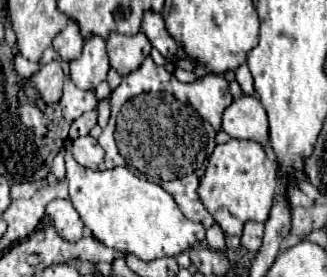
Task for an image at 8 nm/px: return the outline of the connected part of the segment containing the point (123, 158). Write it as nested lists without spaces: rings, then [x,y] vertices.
[[[148,57],[138,71],[122,77],[122,83],[112,91],[110,95],[110,123],[98,137],[98,143],[106,151],[106,169],[112,169],[116,165],[128,167],[140,175],[144,175],[148,181],[158,183],[164,187],[180,205],[180,211],[192,219],[202,223],[206,229],[214,223],[208,209],[202,205],[198,197],[198,183],[206,169],[208,159],[208,147],[214,149],[214,135],[220,131],[222,123],[222,111],[232,103],[232,95],[228,89],[226,79],[222,75],[208,73],[202,79],[196,79],[194,83],[180,83],[172,73],[168,73],[164,67],[158,67],[152,57]]]

